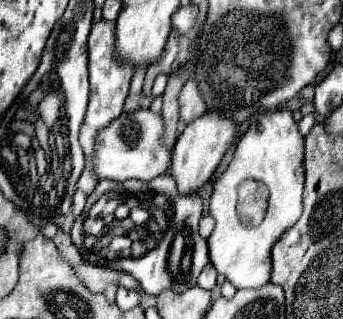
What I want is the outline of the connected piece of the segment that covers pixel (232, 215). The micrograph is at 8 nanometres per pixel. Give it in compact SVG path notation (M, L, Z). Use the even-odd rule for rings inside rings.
M276 110L270 114L262 114L258 118L258 122L248 128L248 132L236 144L232 162L222 172L222 176L214 182L214 190L212 190L212 198L210 198L210 212L208 212L216 222L216 228L208 238L210 262L216 268L216 272L226 276L226 280L230 280L236 288L258 288L270 280L270 270L272 270L270 248L274 246L274 240L278 240L278 236L286 228L290 228L290 224L296 224L302 214L302 188L304 188L302 164L304 164L304 136L298 132L298 124L294 122L290 110ZM244 180L262 182L270 190L268 212L266 212L262 224L254 226L254 228L242 226L242 222L238 220L238 214L236 214L236 192Z

